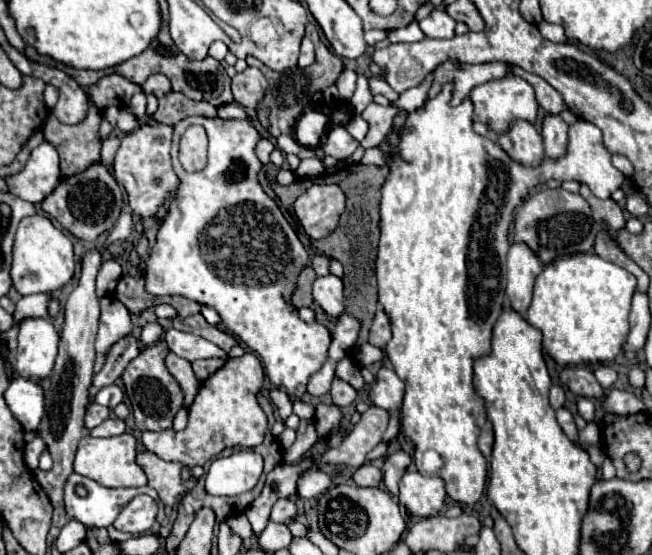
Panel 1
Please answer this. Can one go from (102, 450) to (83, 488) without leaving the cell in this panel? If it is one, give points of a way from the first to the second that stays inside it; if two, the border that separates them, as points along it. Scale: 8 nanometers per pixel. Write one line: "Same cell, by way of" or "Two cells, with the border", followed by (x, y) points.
Two cells, with the border (74, 472), (110, 488), (139, 488), (148, 486)

